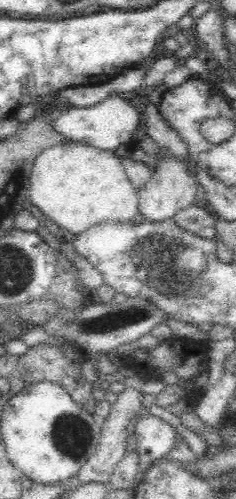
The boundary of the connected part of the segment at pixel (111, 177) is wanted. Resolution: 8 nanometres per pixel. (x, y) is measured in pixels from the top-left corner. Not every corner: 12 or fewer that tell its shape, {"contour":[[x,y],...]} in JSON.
{"contour":[[65,141],[35,159],[29,205],[71,235],[131,223],[121,157]]}

